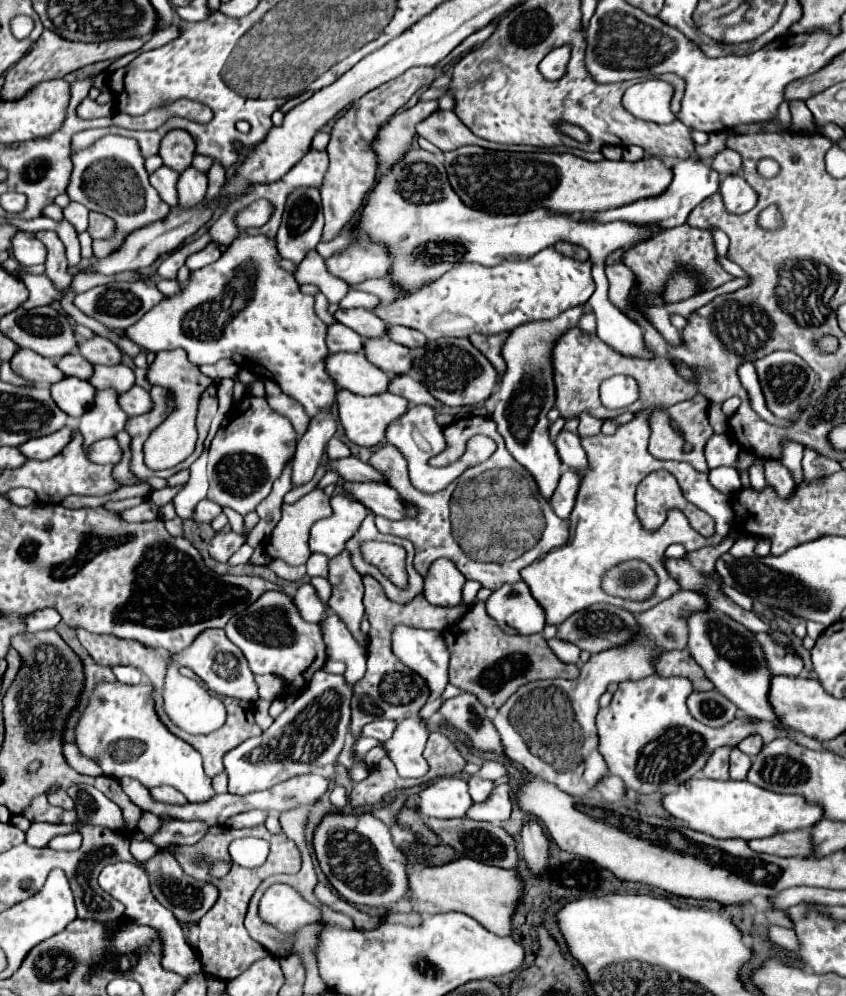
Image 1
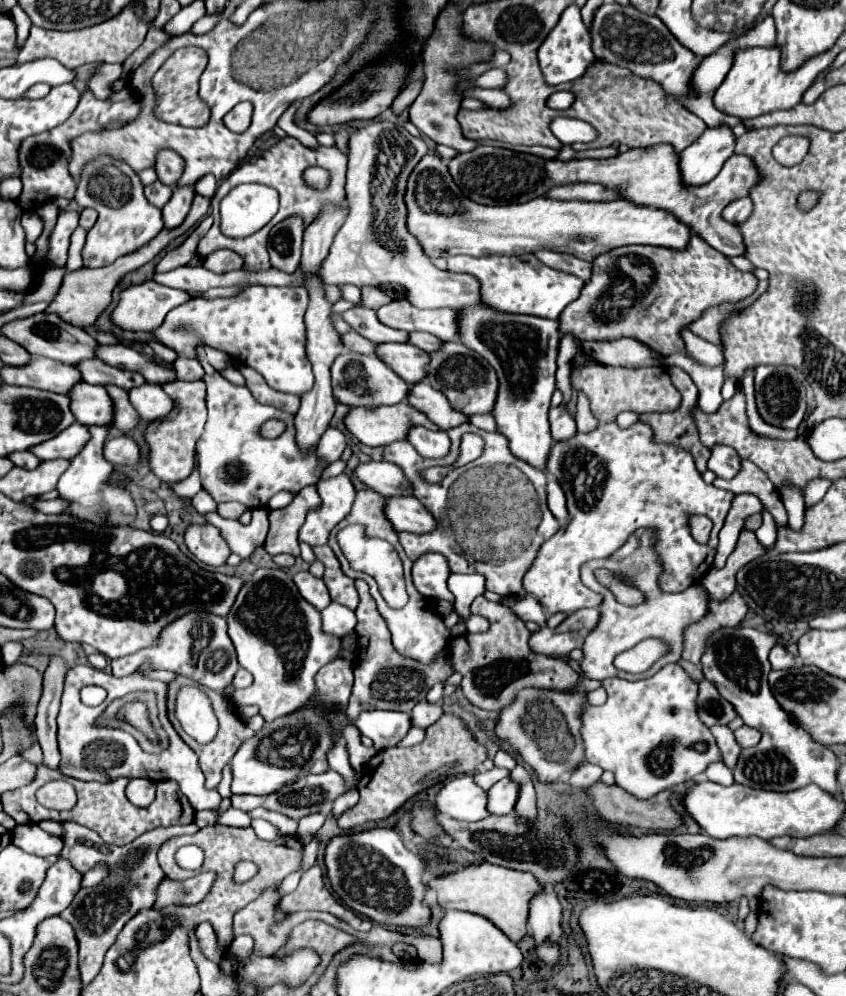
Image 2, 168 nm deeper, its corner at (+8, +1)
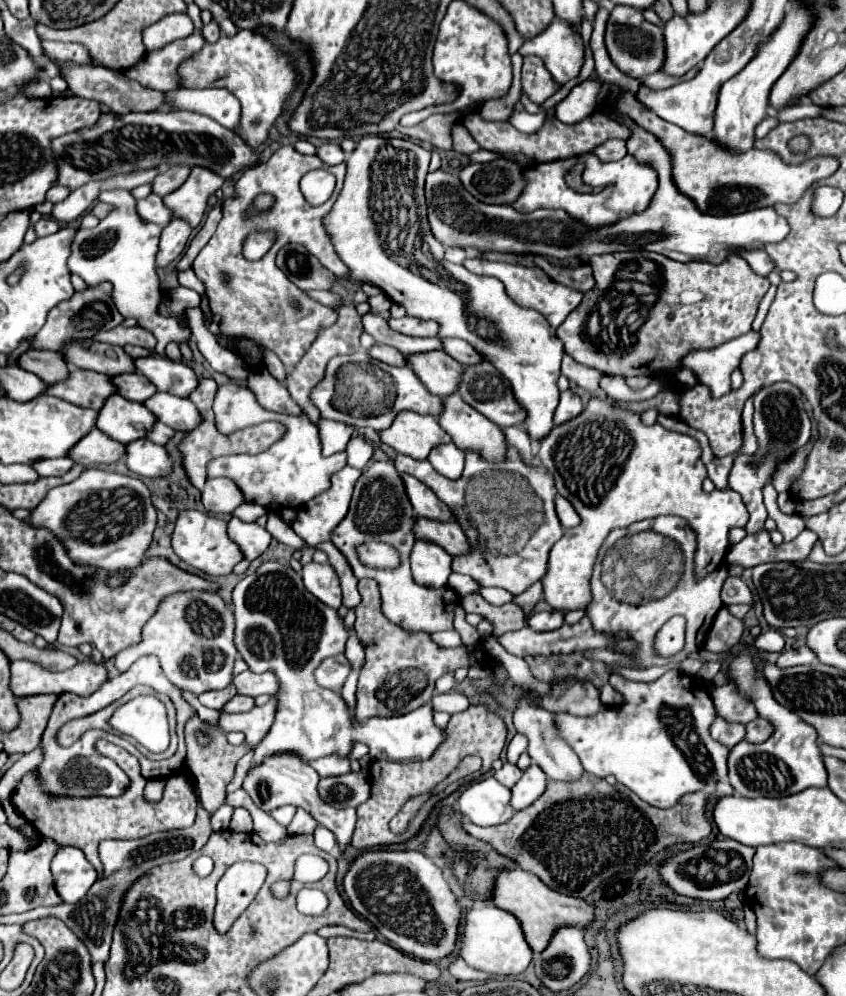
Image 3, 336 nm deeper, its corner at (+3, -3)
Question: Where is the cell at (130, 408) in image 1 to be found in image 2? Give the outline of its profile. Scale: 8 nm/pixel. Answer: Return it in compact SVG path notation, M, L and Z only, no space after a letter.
M143 383L141 387L131 389L129 399L137 409L137 413L141 415L141 419L147 423L157 421L159 417L165 417L175 405L171 397L163 391L163 387L153 383Z

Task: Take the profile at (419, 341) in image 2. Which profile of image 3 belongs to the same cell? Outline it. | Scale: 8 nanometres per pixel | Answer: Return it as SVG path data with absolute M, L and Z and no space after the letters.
M442 337L440 341L442 341L442 349L462 365L472 365L472 361L482 361L482 357L466 341L452 339L452 337Z

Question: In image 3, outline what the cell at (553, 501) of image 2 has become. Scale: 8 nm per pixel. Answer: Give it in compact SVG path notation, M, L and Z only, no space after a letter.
M556 495L556 513L558 513L558 519L560 519L560 523L562 523L564 529L576 527L576 525L580 523L578 513L576 513L574 507L570 505L570 501L564 499L562 495Z

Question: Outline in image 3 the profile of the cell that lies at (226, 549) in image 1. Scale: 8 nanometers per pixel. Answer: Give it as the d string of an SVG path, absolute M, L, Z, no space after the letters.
M182 511L176 529L172 535L172 547L180 559L190 563L192 567L208 573L208 575L228 575L232 573L234 565L242 561L242 553L236 543L232 543L226 535L226 521L208 517L208 513L202 511Z

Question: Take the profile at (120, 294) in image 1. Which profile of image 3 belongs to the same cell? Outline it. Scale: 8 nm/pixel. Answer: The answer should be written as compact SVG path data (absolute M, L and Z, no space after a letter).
M176 287L170 289L162 299L160 299L160 307L158 313L162 317L176 317L184 327L188 327L188 315L186 309L192 307L200 307L200 295L192 289L184 289L184 287Z

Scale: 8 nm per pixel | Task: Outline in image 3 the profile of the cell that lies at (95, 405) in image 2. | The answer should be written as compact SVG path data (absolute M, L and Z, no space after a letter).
M114 393L104 401L104 407L96 419L96 427L114 441L126 445L130 441L142 439L154 421L156 417L152 417L152 413L142 403L128 401Z

